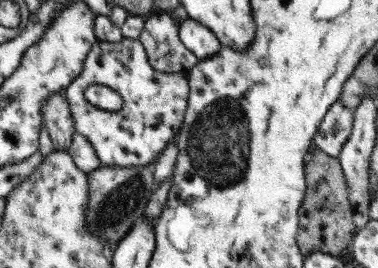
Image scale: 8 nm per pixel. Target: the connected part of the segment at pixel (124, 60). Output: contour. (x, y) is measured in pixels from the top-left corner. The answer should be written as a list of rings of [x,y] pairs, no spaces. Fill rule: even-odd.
[[[121,37],[117,42],[96,40],[83,61],[83,68],[64,90],[67,107],[73,119],[74,132],[88,140],[101,165],[115,167],[143,166],[156,162],[168,140],[178,132],[188,99],[188,80],[184,73],[158,71],[150,65],[144,48],[138,39]],[[89,84],[108,86],[119,94],[122,104],[119,110],[109,112],[92,106],[83,97],[83,90]]]

